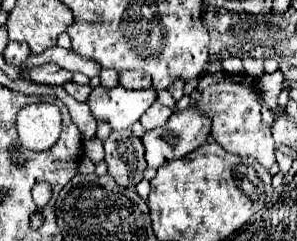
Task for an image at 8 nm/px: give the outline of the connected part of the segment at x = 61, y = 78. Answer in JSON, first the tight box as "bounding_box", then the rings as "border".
{"bounding_box":[21,63,71,85],"border":[[[47,63],[43,67],[33,67],[33,69],[23,67],[21,75],[25,79],[31,79],[35,83],[45,83],[45,85],[63,85],[63,83],[71,81],[71,71],[61,69],[55,63]]]}

